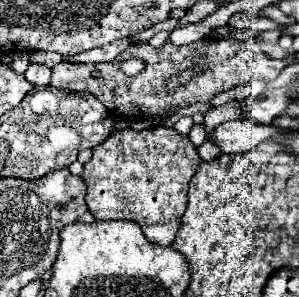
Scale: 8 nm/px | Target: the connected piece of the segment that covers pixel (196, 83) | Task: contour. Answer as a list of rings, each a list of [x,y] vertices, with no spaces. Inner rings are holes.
[[[202,38],[190,46],[174,46],[172,42],[164,44],[162,48],[154,48],[150,44],[130,44],[120,56],[116,56],[110,62],[104,62],[100,68],[100,76],[92,78],[94,65],[92,64],[58,64],[52,68],[52,86],[68,90],[68,92],[78,92],[78,90],[88,90],[92,92],[100,102],[108,106],[112,116],[124,116],[130,120],[140,120],[150,114],[166,114],[168,110],[184,108],[196,102],[210,102],[216,94],[242,86],[254,78],[258,80],[274,80],[282,68],[282,60],[272,60],[266,56],[256,42],[242,42],[234,38]],[[126,58],[144,58],[146,68],[138,76],[126,76],[120,70],[122,60]],[[188,68],[202,68],[202,74],[192,76],[190,82],[172,88],[172,92],[166,88],[168,80],[176,76],[182,70]]]

